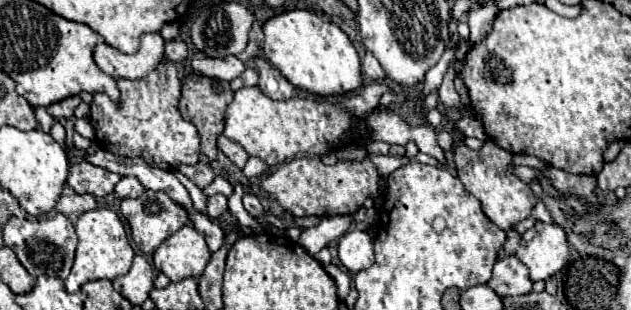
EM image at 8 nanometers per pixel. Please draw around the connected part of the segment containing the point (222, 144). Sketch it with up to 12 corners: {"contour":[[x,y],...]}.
{"contour":[[218,137],[218,149],[236,165],[244,167],[248,153],[236,141]]}

